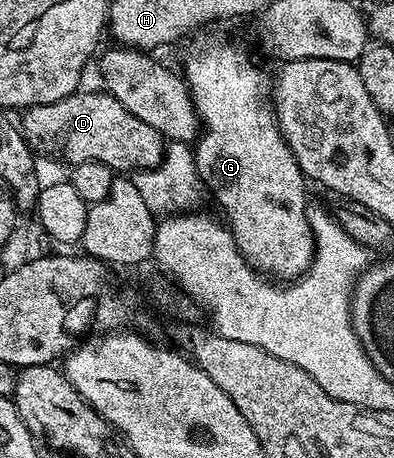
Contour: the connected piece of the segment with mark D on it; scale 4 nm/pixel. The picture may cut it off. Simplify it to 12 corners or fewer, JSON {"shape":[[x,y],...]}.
{"shape":[[104,90],[24,108],[38,156],[158,167],[167,141]]}

